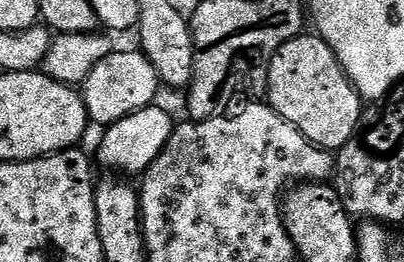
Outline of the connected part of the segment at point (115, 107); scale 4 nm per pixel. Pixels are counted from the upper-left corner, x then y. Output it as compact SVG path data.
M113 51L83 80L81 96L92 126L106 127L116 125L121 119L133 115L142 109L150 109L156 104L155 96L161 90L161 82L157 71L141 51L135 53L119 53Z

